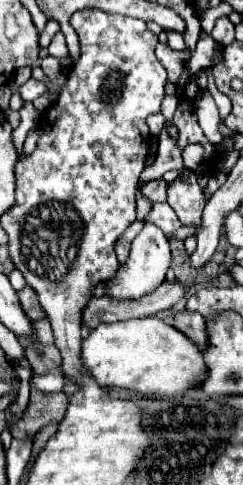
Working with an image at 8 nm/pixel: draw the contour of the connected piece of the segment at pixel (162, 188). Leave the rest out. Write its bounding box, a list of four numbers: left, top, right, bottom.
[141,179,167,201]

